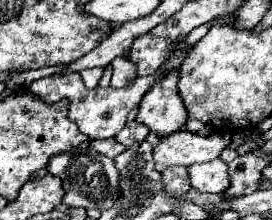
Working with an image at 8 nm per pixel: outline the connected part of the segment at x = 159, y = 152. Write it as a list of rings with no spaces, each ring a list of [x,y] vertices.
[[[178,130],[174,134],[162,136],[158,146],[154,146],[154,168],[162,172],[168,166],[190,166],[200,162],[210,162],[220,156],[220,152],[230,144],[230,134],[224,130],[212,136],[200,136],[188,130]]]

